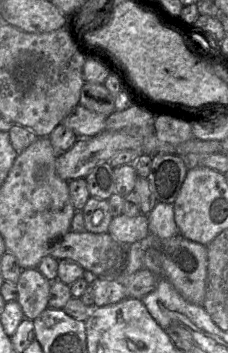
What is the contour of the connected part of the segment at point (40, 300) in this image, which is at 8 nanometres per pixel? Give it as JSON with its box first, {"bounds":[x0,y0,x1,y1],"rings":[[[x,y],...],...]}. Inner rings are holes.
{"bounds":[17,268,50,321],"rings":[[[37,268],[22,270],[17,283],[17,301],[26,319],[33,321],[48,308],[50,284]]]}

